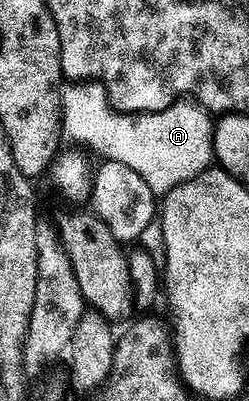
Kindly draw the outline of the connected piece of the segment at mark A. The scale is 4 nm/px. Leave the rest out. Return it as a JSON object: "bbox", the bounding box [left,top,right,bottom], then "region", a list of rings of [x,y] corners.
{"bbox":[61,82,214,195],"region":[[[96,82],[65,83],[61,87],[61,128],[64,136],[71,137],[75,140],[72,142],[80,143],[86,150],[94,149],[99,155],[98,158],[127,163],[131,171],[143,175],[143,183],[147,183],[147,187],[151,187],[155,195],[164,195],[179,183],[199,175],[214,164],[214,124],[214,118],[209,110],[202,109],[189,99],[178,100],[167,108],[160,109],[158,113],[119,113],[109,104],[105,89]]]}

